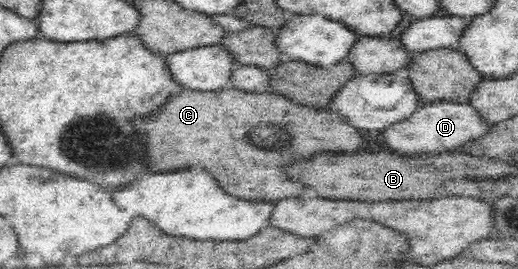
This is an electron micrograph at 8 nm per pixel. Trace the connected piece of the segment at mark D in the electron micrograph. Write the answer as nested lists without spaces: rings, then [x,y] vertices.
[[[435,101],[421,104],[409,118],[389,124],[381,134],[385,138],[385,144],[394,151],[404,155],[431,155],[455,151],[463,144],[487,134],[491,125],[483,122],[477,116],[477,110],[467,103],[455,103],[453,101]]]

